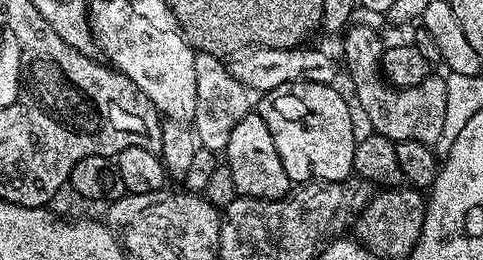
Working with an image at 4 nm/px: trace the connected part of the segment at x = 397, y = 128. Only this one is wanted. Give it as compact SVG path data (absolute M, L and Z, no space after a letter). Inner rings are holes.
M357 25L345 37L341 53L357 92L357 101L369 120L369 129L381 133L395 143L398 141L418 141L433 146L443 135L443 118L447 112L447 87L442 76L431 75L415 87L397 89L388 84L379 68L383 44L381 37L369 25Z

